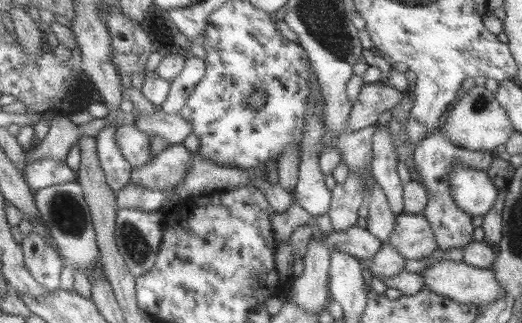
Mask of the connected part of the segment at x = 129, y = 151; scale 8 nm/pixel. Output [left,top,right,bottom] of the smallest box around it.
[115,125,154,169]

